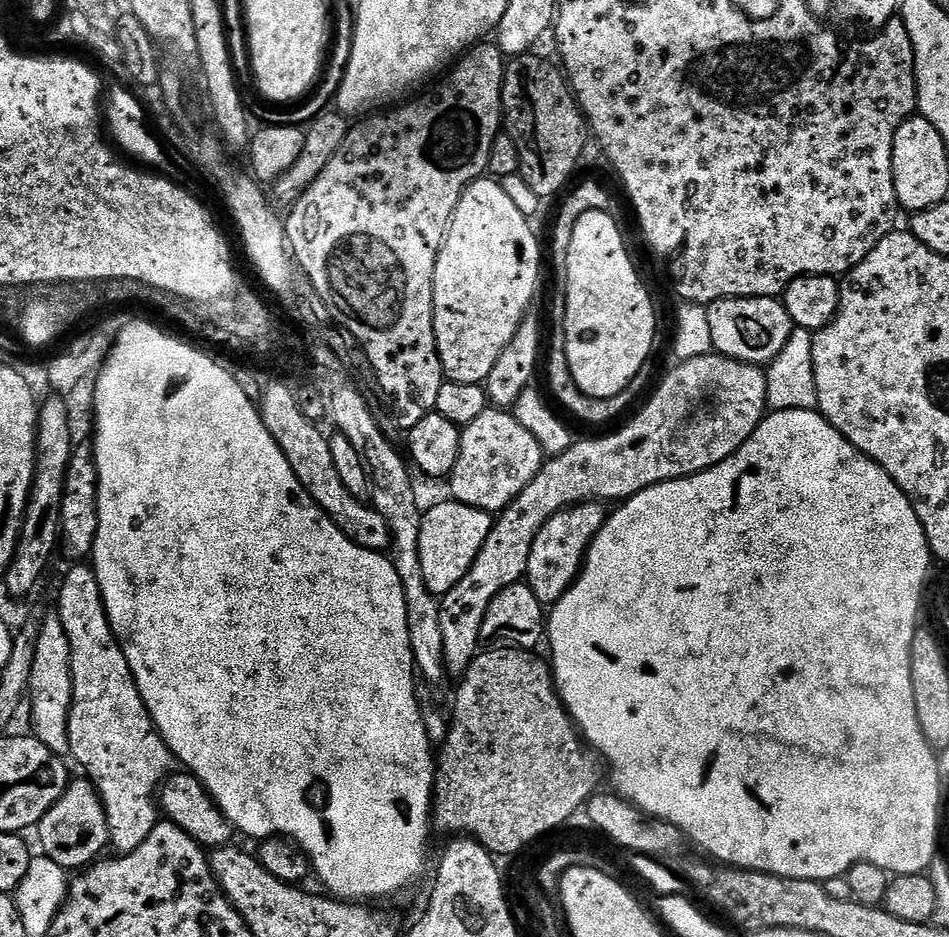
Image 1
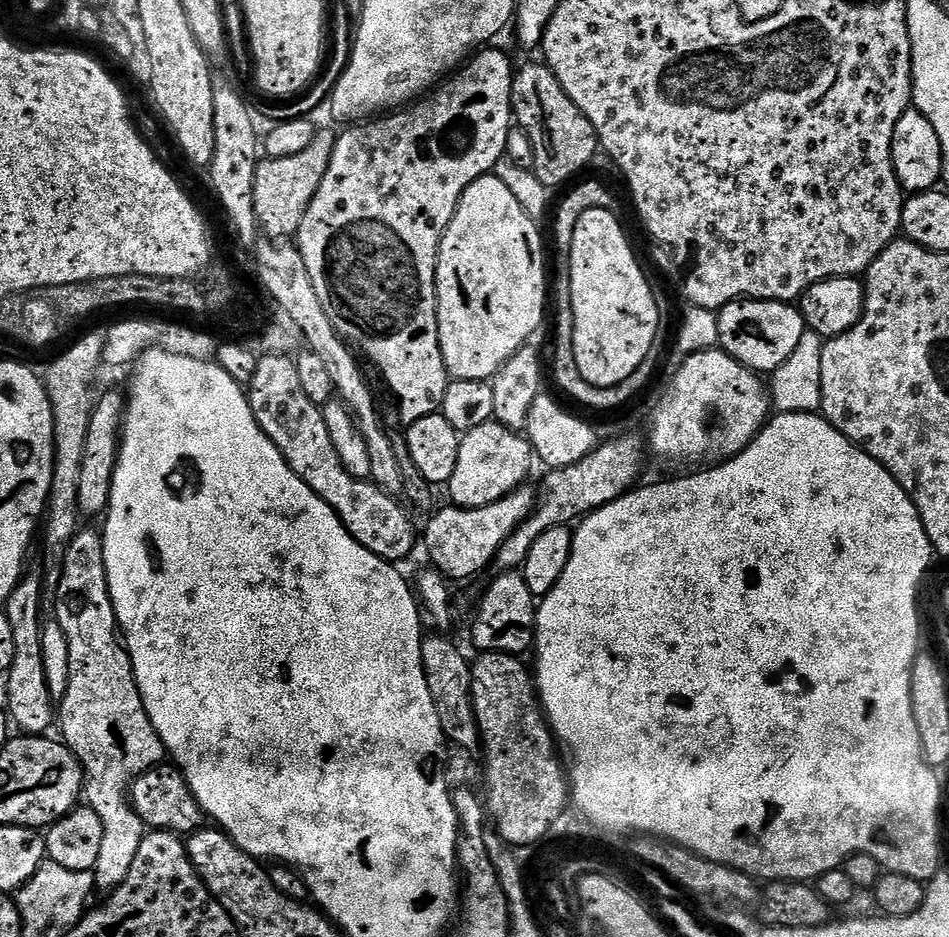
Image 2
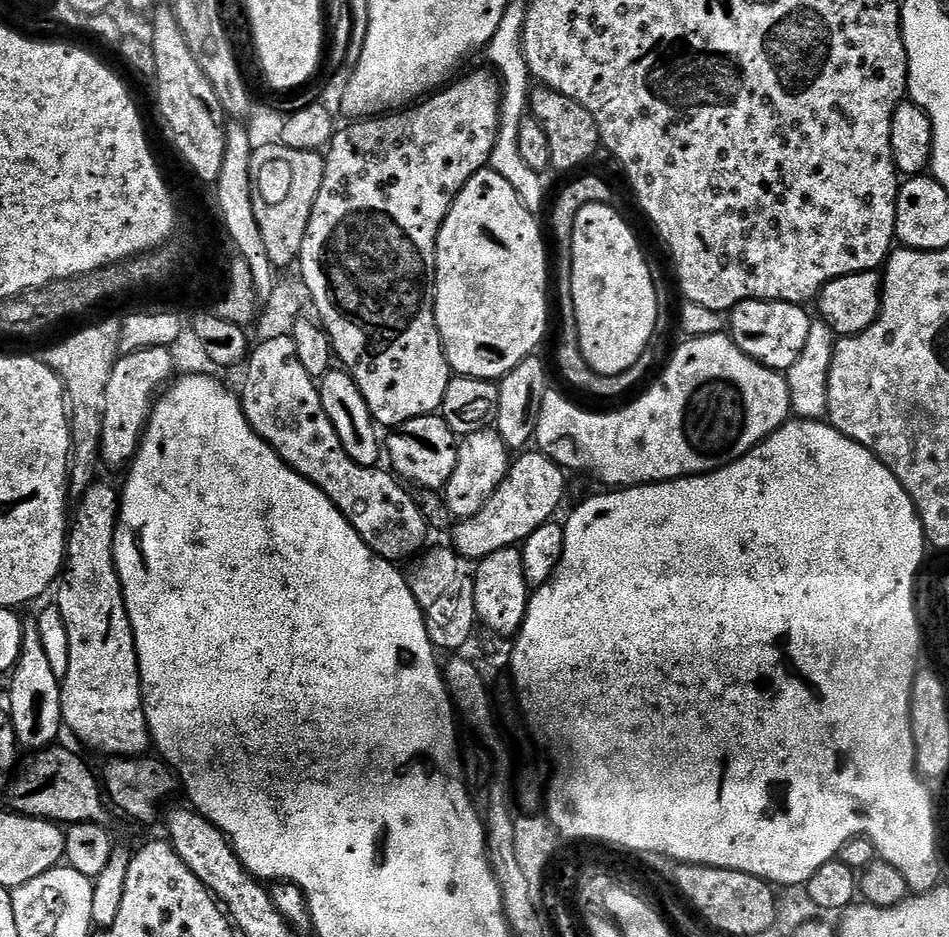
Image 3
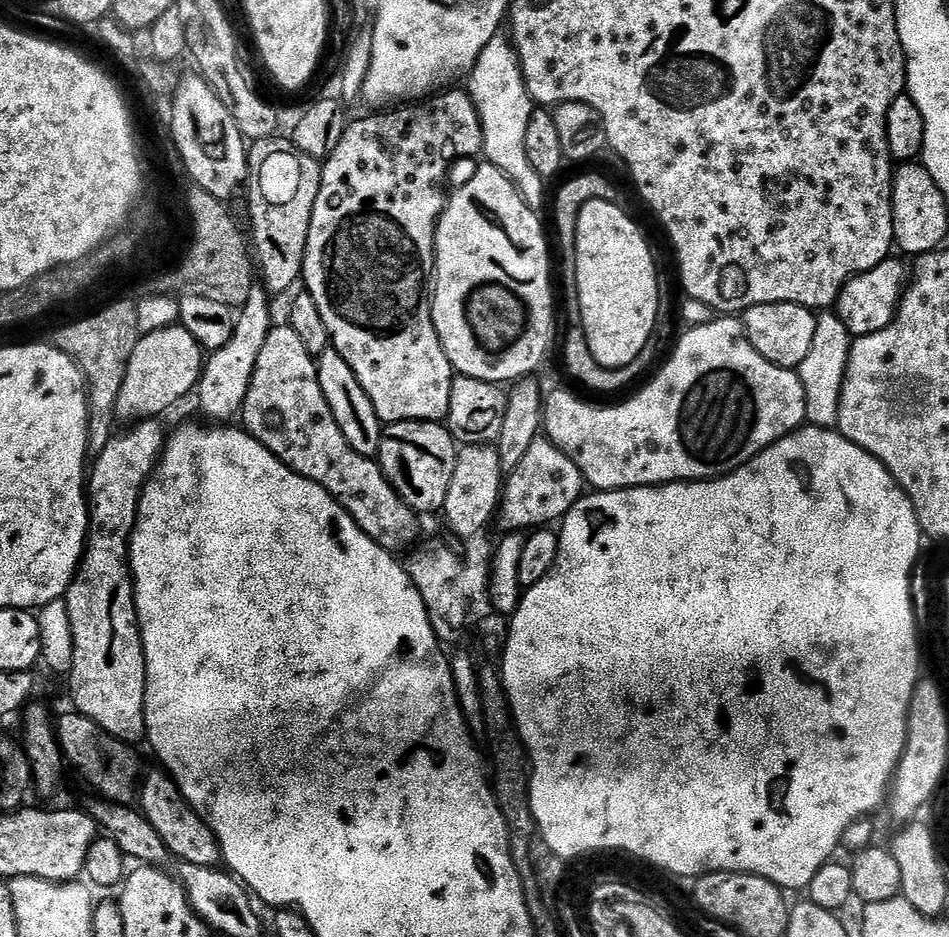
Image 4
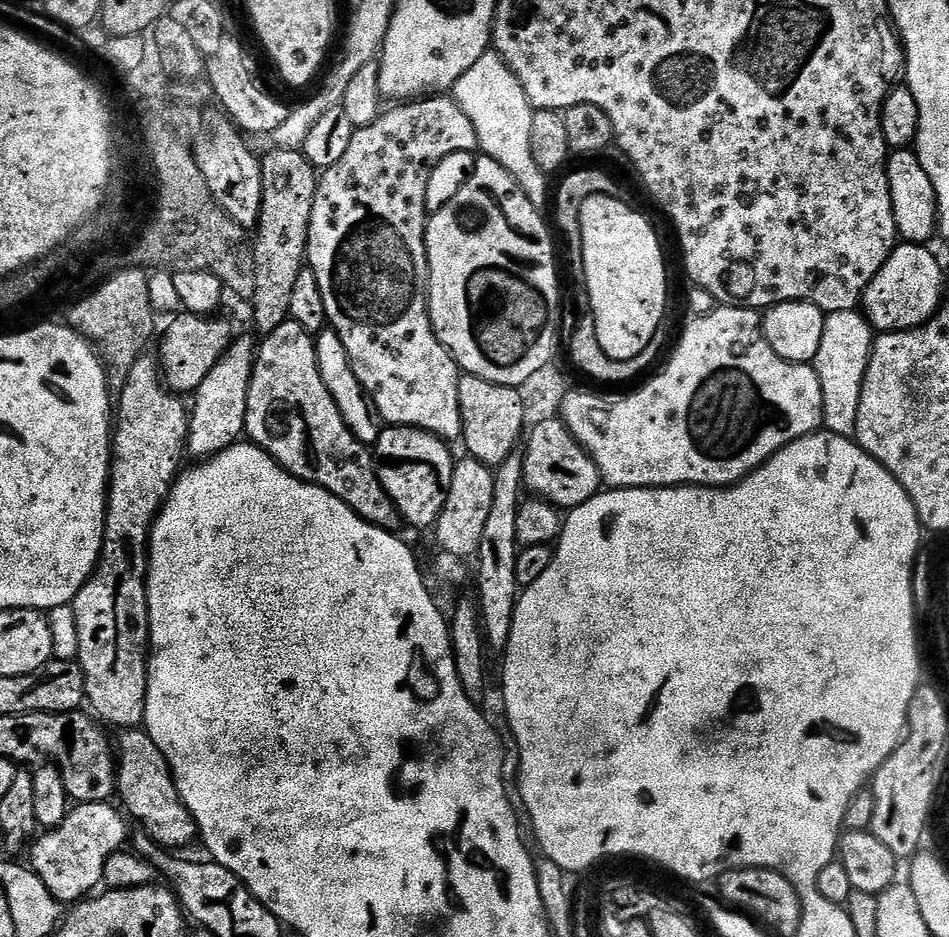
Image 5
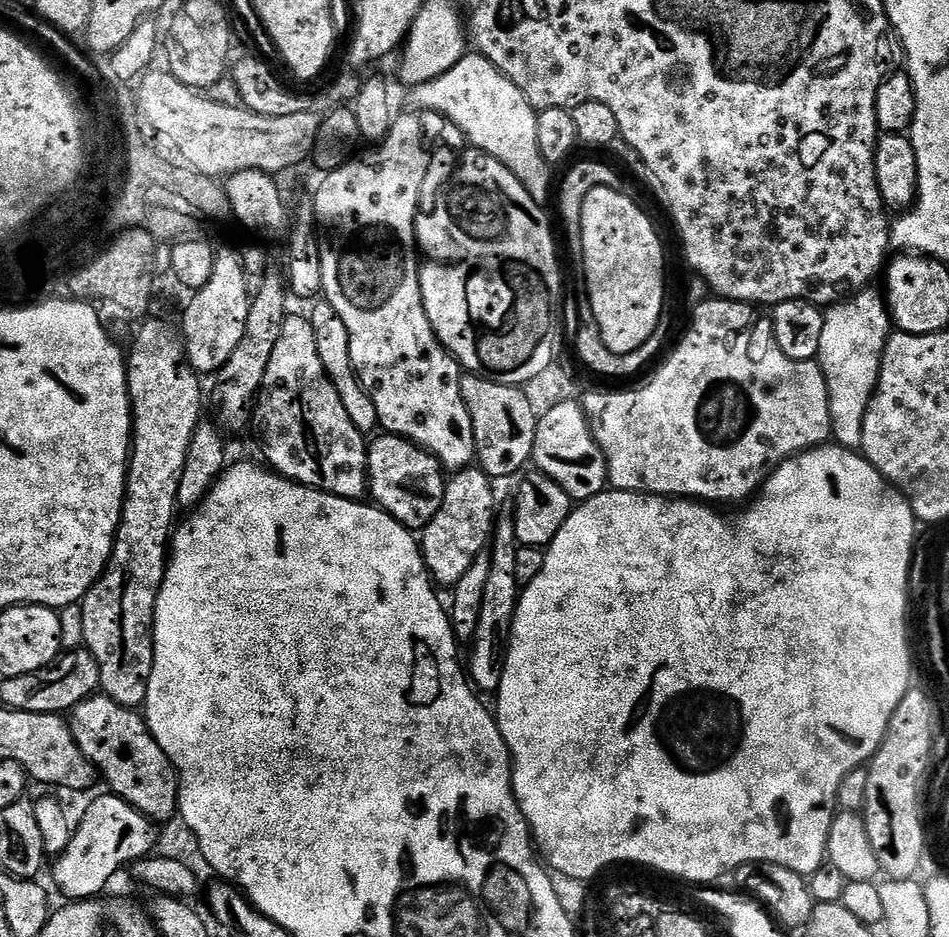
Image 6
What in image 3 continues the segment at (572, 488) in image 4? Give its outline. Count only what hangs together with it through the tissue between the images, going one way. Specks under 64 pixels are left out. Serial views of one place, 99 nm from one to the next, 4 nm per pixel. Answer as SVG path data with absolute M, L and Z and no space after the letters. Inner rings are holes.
M524 450L511 461L503 482L478 514L461 519L451 543L456 552L471 562L484 560L503 548L519 545L530 538L534 530L549 523L564 500L569 477L565 469L555 464L539 450Z

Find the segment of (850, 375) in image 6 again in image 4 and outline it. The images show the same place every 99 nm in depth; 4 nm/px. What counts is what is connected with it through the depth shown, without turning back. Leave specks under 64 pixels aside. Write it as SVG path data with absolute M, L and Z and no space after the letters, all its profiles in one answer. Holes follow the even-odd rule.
M824 310L817 315L814 326L814 343L810 345L810 354L806 354L806 358L802 358L798 369L802 390L806 390L806 414L809 425L829 430L836 428L840 395L852 341L853 337L849 336L846 326L836 316L835 311Z

